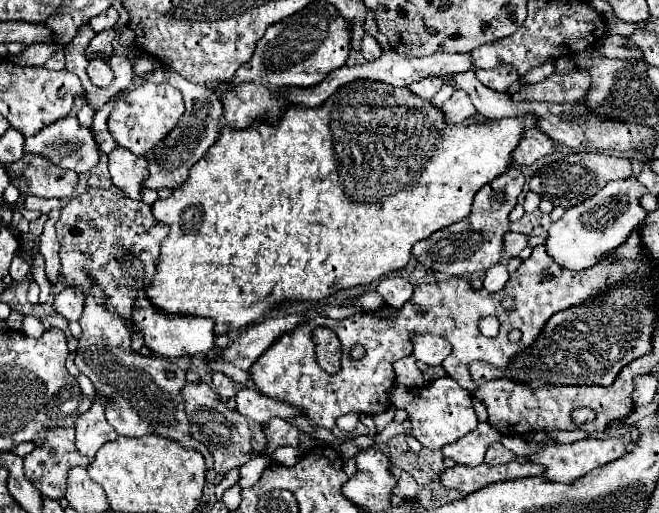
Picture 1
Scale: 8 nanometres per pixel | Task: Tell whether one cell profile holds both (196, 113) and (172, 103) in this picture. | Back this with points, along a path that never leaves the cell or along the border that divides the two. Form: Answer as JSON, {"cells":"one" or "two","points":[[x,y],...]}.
{"cells":"two","points":[[137,87],[144,83],[155,83],[156,85],[168,83],[182,93],[186,111],[179,119],[177,125],[175,125],[175,128],[161,142]]}

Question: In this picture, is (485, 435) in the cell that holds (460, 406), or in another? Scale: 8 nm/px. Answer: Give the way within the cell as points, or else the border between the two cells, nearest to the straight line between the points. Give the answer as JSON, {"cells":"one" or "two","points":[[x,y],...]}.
{"cells":"two","points":[[441,450],[446,444],[457,442],[458,440],[464,438],[465,435],[471,434],[471,431],[476,430],[478,422]]}

